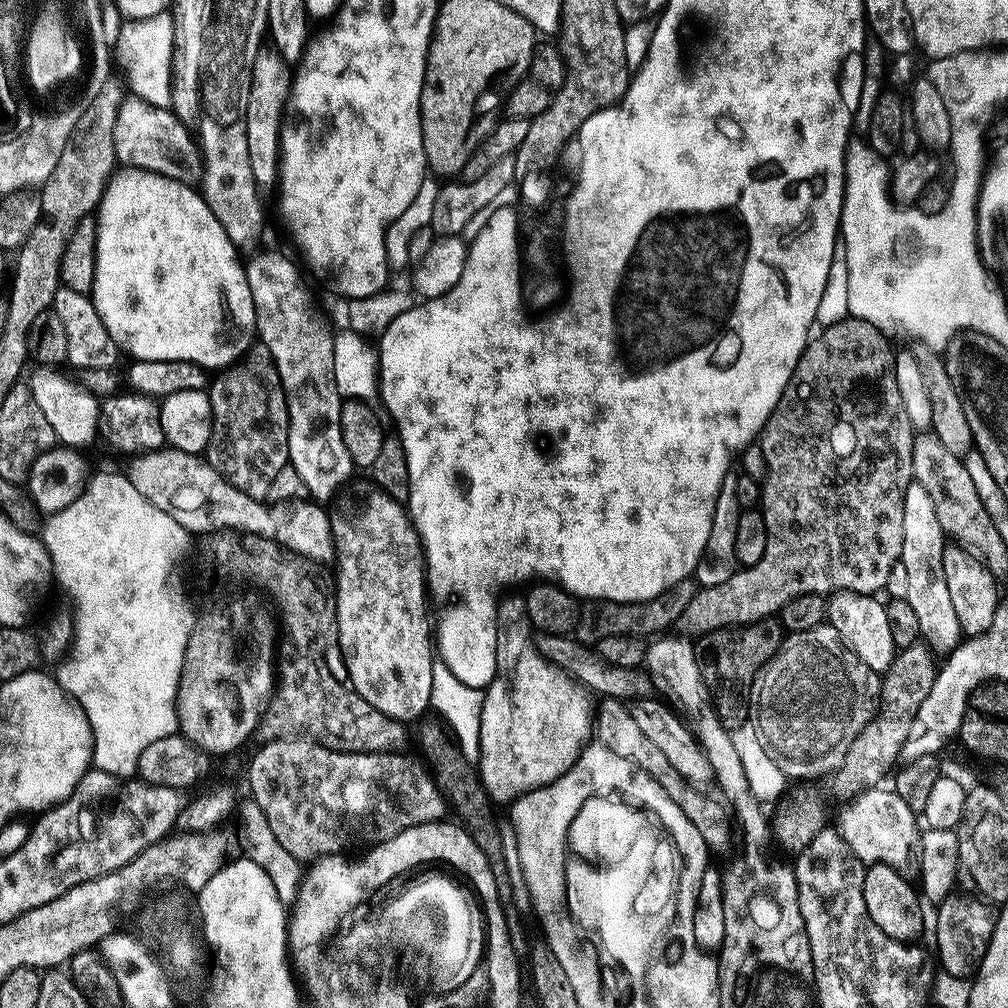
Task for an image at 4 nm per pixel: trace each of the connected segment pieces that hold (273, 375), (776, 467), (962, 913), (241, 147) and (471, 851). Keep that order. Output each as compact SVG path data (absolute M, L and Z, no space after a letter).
M254 342L245 350L243 356L239 357L235 362L223 369L222 374L211 381L210 387L207 389L208 397L212 403L213 424L212 437L208 443L206 460L209 465L215 466L219 471L227 476L230 483L238 490L242 490L250 498L258 501L263 501L265 497L271 493L274 477L278 474L278 470L289 467L288 463L288 407L286 406L286 394L282 390L282 378L278 378L278 366L274 366L274 354L270 354L270 346Z
M845 318L837 324L825 327L820 333L821 336L813 335L804 345L804 352L790 374L790 382L786 382L786 390L782 390L774 410L769 414L768 421L764 423L764 428L758 437L768 471L762 481L762 495L759 502L768 535L765 553L756 565L741 567L722 586L710 586L697 591L690 606L686 606L686 610L681 614L678 625L679 631L689 632L692 638L699 638L707 635L708 632L717 632L723 628L739 628L742 624L756 624L759 620L775 617L786 602L811 592L828 594L833 590L842 590L867 594L883 593L890 568L894 562L900 560L906 531L903 508L908 500L908 487L913 487L914 484L912 474L914 425L906 418L906 406L902 406L902 394L898 394L898 378L894 378L896 352L888 345L889 337L865 320Z
M953 894L946 897L935 909L936 912L936 952L940 955L939 967L943 971L954 974L963 980L975 977L980 970L980 963L984 961L984 955L988 953L988 947L992 941L992 935L996 929L997 913L991 903L985 902L979 895L959 896Z
M236 116L236 128L228 128L228 136L232 136L232 152L228 156L212 156L212 160L202 160L202 195L210 206L214 218L222 224L222 230L230 238L230 242L238 250L252 248L260 240L264 232L264 214L256 201L258 186L252 177L250 158L247 152L248 132L240 132L247 124L240 124L240 116Z
M442 819L410 826L384 844L371 845L361 860L352 862L352 880L356 880L356 894L363 897L367 892L379 893L382 882L388 881L392 872L400 872L400 868L408 868L408 864L416 864L416 860L432 860L432 856L444 856L444 860L452 860L452 864L460 864L460 868L466 869L469 885L474 889L475 895L476 892L480 895L478 900L481 905L501 904L490 863L479 849L478 842L474 842L471 831L467 827L459 828L456 824L448 823L447 819Z

